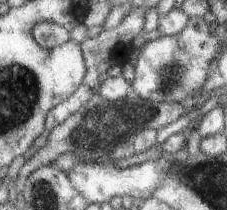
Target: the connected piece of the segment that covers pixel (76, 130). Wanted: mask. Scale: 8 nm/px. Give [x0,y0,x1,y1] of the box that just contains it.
[20,94,196,182]

